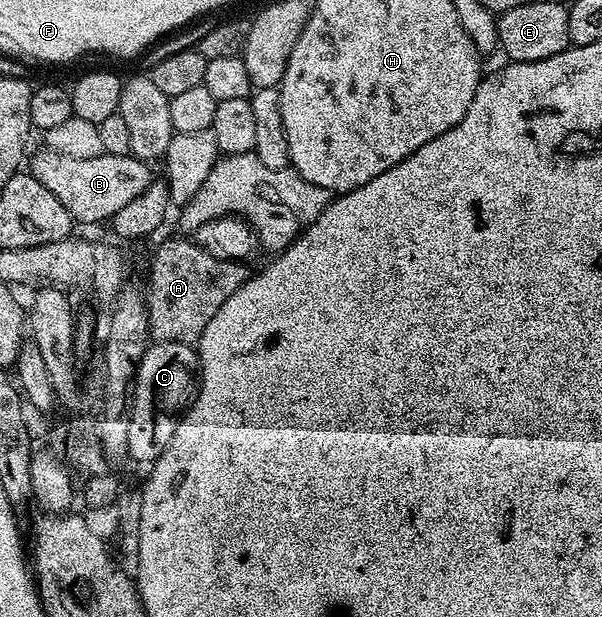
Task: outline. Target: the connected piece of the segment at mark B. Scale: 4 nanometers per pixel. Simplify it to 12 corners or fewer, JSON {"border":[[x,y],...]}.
{"border":[[40,149],[30,174],[77,224],[107,224],[154,181],[135,155]]}

